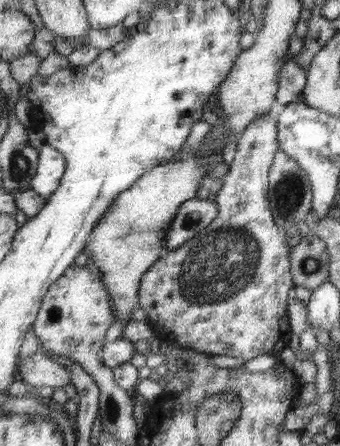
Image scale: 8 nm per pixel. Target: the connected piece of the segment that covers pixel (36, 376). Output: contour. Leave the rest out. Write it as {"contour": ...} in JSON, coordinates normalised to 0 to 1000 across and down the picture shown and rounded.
{"contour":[[[118,787],[56,809],[56,843],[62,854],[94,861],[106,870],[147,865],[162,874],[215,861],[197,825]]]}

